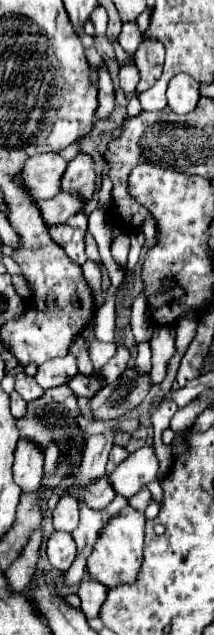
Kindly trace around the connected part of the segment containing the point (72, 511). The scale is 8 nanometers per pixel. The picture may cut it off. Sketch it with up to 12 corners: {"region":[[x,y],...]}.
{"region":[[61,496],[51,510],[55,530],[79,526],[79,502]]}

